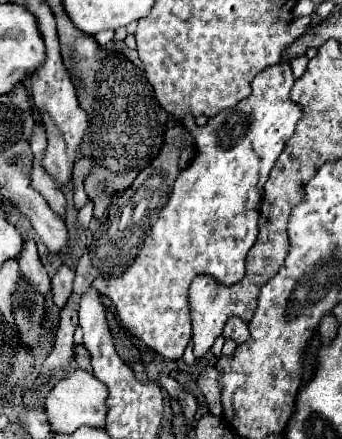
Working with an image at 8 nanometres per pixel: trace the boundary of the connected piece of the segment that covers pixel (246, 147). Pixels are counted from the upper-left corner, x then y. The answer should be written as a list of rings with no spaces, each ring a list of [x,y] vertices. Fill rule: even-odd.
[[[288,61],[272,65],[252,81],[252,95],[242,99],[236,107],[224,109],[216,117],[208,119],[204,127],[198,127],[190,119],[188,127],[196,137],[196,157],[174,181],[170,199],[160,211],[158,221],[152,225],[136,261],[120,277],[96,279],[92,283],[100,293],[112,299],[122,325],[130,333],[138,335],[138,339],[142,339],[146,347],[154,349],[156,353],[184,353],[192,335],[188,289],[196,275],[212,275],[224,285],[236,283],[244,277],[244,259],[258,235],[264,183],[288,139],[292,137],[296,123],[302,119],[302,107],[290,99],[292,83],[294,75]]]

